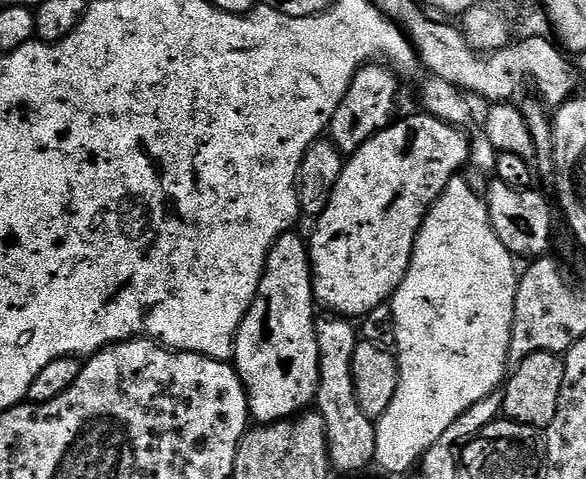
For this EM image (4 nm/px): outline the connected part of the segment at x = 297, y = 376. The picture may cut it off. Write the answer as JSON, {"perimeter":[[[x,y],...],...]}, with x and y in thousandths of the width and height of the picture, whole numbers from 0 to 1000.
{"perimeter":[[[507,486],[474,495],[461,520],[451,555],[451,576],[440,595],[440,612],[403,697],[399,764],[410,781],[416,818],[423,825],[423,864],[439,885],[474,883],[495,875],[534,848],[546,764],[543,762],[543,712],[539,710],[541,643],[532,612],[532,545],[529,516]]]}

